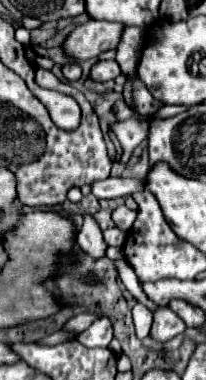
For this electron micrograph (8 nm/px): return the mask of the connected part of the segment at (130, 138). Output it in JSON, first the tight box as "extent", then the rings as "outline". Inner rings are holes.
{"extent":[110,118,148,163],"outline":[[[136,118],[124,120],[124,122],[112,122],[110,130],[118,136],[120,144],[122,144],[122,155],[119,159],[121,163],[128,163],[134,152],[134,148],[146,140],[146,130],[148,130],[148,122],[140,122]]]}

